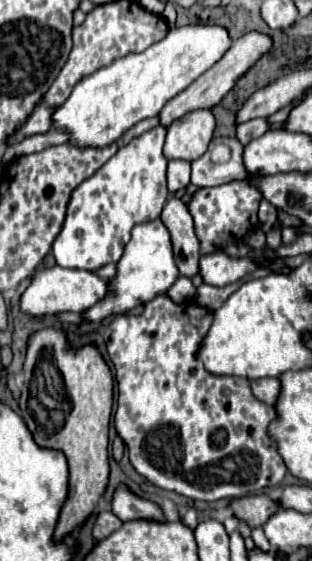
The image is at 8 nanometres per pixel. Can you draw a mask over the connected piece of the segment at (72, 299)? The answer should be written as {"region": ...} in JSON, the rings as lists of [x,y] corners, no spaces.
{"region":[[[59,265],[47,267],[39,273],[35,273],[31,285],[21,297],[21,311],[27,315],[47,315],[47,313],[65,313],[65,311],[87,311],[93,305],[97,305],[103,297],[107,297],[109,279],[101,279],[93,271],[81,271],[81,269],[63,269]]]}

